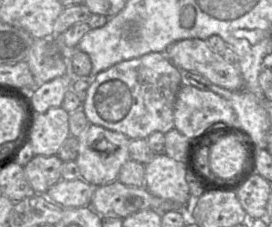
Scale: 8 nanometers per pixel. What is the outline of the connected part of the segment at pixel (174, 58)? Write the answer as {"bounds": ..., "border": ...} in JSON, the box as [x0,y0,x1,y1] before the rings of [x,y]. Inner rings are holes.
{"bounds":[164,38,244,91],"border":[[[198,38],[180,40],[169,45],[164,54],[179,70],[196,72],[214,85],[231,91],[239,91],[244,86],[239,66],[228,63],[221,54],[213,52],[207,40]]]}

